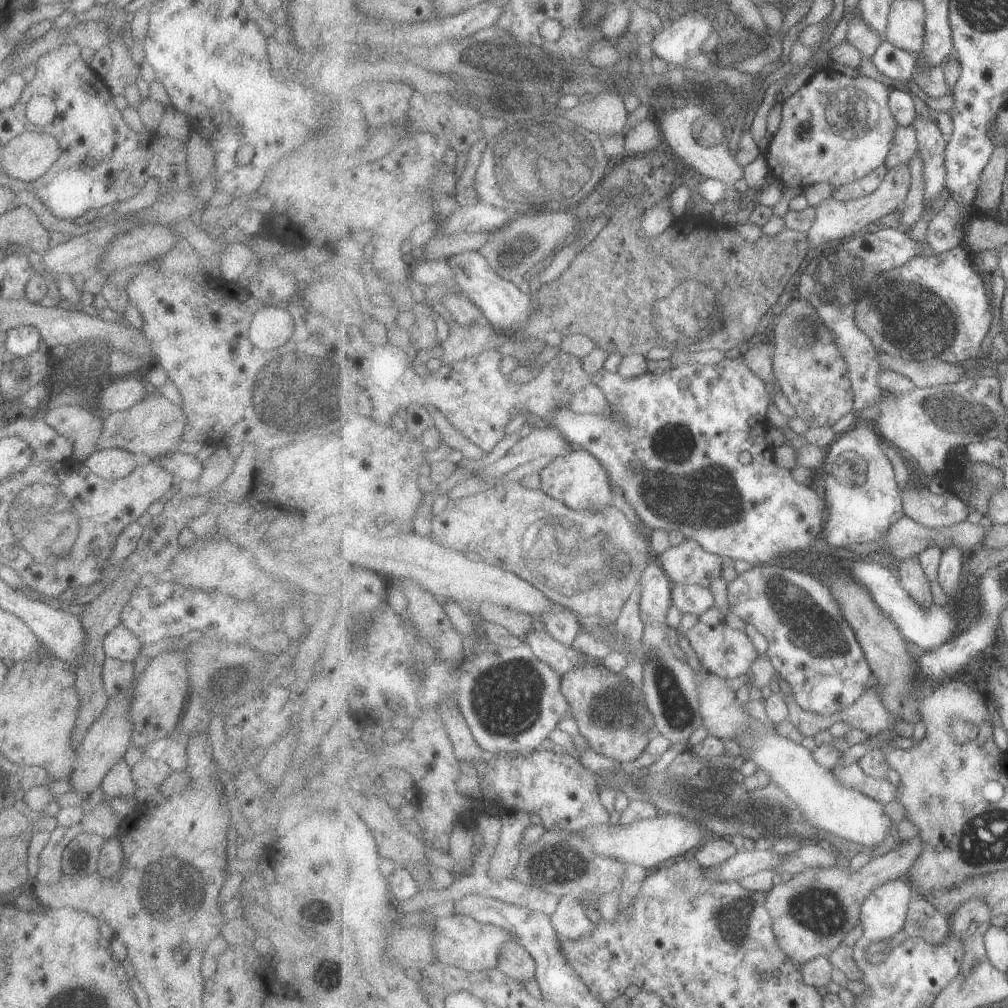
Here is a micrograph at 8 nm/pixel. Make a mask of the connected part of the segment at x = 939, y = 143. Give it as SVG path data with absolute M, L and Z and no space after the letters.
M919 114L915 123L919 135L919 152L924 163L925 194L924 206L927 207L927 214L923 217L929 219L930 225L934 221L935 202L949 187L949 169L947 168L947 149L950 136L942 132L938 120L932 116Z

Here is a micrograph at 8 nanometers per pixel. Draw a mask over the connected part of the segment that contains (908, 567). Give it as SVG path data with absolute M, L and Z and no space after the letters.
M913 557L899 562L896 569L906 591L920 604L932 607L934 603L934 588L926 577L920 557Z

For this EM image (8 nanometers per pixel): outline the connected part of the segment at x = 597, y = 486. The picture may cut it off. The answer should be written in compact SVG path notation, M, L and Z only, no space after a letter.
M584 450L571 451L568 455L557 457L541 472L544 490L549 496L562 500L567 506L584 509L609 509L614 505L614 487L604 466Z

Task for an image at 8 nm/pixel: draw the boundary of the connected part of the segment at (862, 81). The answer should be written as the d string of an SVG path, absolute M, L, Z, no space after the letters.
M820 69L788 102L783 110L780 104L773 107L778 95L778 83L773 83L756 111L750 134L757 144L768 137L771 142L766 155L770 173L792 187L816 186L828 182L835 187L852 184L886 165L902 124L892 111L890 87L874 78L851 78L832 69Z

